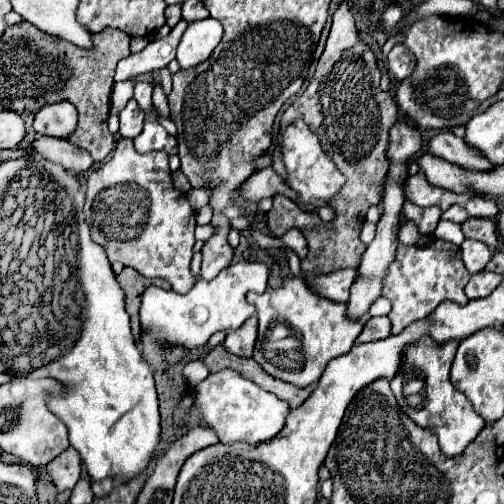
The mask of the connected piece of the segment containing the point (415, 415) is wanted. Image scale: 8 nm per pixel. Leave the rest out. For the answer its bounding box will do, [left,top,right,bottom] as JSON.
[391,340,485,458]

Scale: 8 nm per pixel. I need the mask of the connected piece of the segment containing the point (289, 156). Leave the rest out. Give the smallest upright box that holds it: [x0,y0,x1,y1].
[273,120,345,206]

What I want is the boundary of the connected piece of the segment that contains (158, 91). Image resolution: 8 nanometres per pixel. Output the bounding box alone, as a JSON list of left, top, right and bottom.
[153,84,169,116]

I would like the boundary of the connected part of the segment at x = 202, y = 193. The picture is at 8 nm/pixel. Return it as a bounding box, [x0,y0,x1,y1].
[187,190,209,210]

